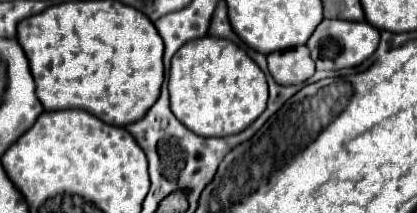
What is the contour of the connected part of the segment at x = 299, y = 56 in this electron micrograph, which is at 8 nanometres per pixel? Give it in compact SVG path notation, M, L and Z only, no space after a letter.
M304 45L268 55L268 71L278 85L300 85L314 75L310 53Z

